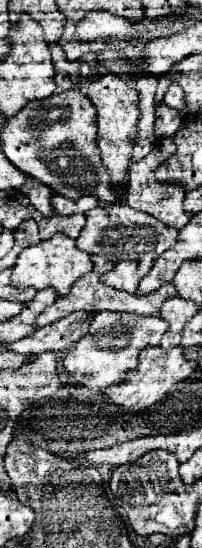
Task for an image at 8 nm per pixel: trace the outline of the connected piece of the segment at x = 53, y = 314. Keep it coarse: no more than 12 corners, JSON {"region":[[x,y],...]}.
{"region":[[92,255],[93,270],[40,313],[36,327],[70,313],[158,315],[176,297],[172,283],[148,295],[113,289],[100,277],[114,263]]}

